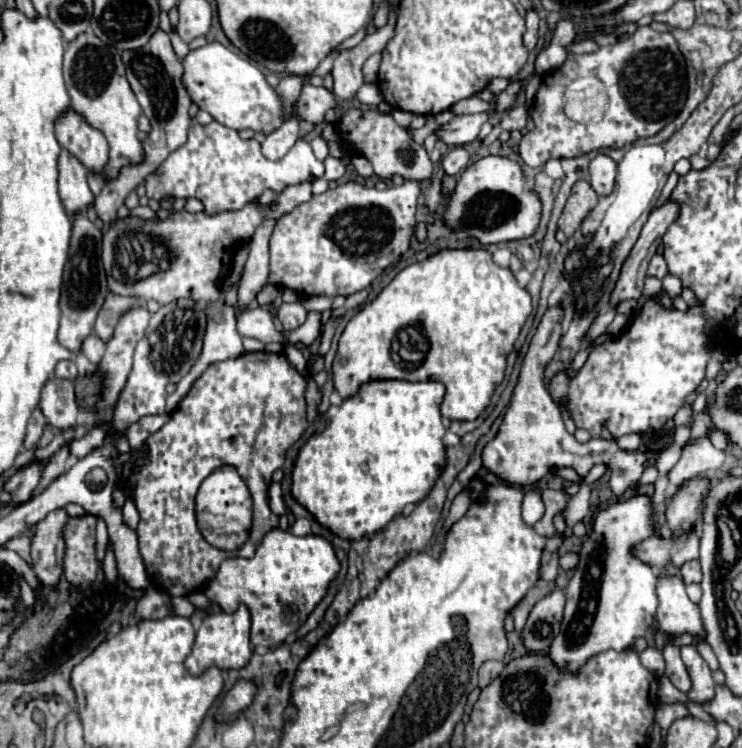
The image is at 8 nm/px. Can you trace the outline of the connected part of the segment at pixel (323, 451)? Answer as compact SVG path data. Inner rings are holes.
M373 380L363 384L353 398L343 400L341 406L329 406L315 434L297 454L295 484L291 488L293 498L305 506L321 526L343 540L361 540L381 532L407 504L423 500L441 476L447 460L443 446L445 426L439 412L443 396L445 386L435 380Z

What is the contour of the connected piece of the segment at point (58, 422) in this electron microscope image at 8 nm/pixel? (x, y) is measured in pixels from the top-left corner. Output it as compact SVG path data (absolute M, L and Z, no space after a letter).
M51 378L41 394L41 410L51 426L59 430L73 428L77 424L77 402L71 380Z

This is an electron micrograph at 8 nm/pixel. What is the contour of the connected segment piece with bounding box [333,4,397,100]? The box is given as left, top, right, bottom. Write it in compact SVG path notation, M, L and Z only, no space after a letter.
M397 4L389 10L389 20L383 28L379 28L375 34L365 36L365 40L359 46L339 52L339 56L333 62L333 76L335 76L333 92L339 100L353 100L357 96L357 90L365 84L361 66L371 54L381 52L393 38L395 20L397 20Z

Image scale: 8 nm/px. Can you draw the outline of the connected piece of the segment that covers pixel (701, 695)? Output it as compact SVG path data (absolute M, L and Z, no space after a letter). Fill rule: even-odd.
M681 646L681 658L691 678L691 690L687 692L687 698L695 704L711 702L715 696L715 682L707 662L701 658L697 648L693 646Z

